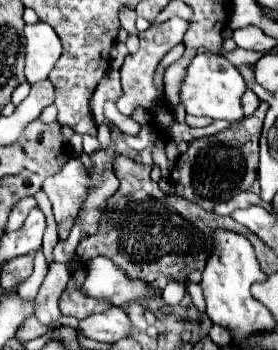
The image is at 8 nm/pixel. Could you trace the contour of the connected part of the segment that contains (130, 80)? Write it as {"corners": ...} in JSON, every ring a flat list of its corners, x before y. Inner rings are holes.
{"corners":[[174,16,174,18,170,18,170,20,162,22,162,24,152,22,148,30,140,32,140,48,138,48,138,52,132,54,132,56,126,56,126,60,124,60,122,68,120,68,124,94,120,96,120,100,116,102,116,106,118,106,118,110,120,110,122,114,130,116,136,106,144,106,144,108,148,108,150,112,156,112,156,106,158,106,158,90,156,90,154,84,152,84,152,74,154,74,154,70,156,70,156,64,164,58,164,54,166,54,170,48,174,48,176,44,182,42,186,30,188,30,188,22,182,20,182,18,178,18,178,16]]}

